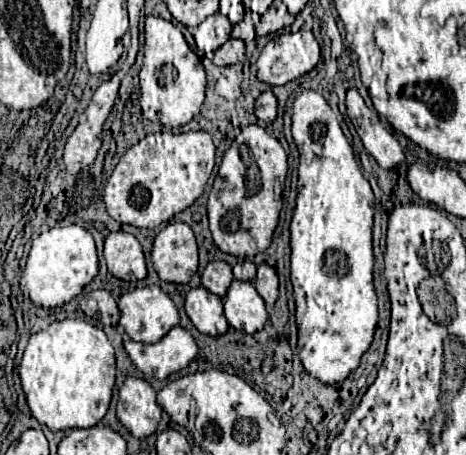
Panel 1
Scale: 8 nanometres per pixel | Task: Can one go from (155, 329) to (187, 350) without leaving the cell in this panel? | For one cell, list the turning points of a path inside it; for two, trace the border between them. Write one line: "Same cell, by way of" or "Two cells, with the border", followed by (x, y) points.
Two cells, with the border (129, 340), (137, 341), (138, 343), (153, 345), (154, 343), (158, 343), (158, 341), (161, 341), (170, 332), (170, 329), (179, 326)

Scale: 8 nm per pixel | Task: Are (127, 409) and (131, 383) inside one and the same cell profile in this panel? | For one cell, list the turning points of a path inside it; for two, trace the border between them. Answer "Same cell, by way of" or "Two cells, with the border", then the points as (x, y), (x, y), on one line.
Same cell, by way of (130, 396)

